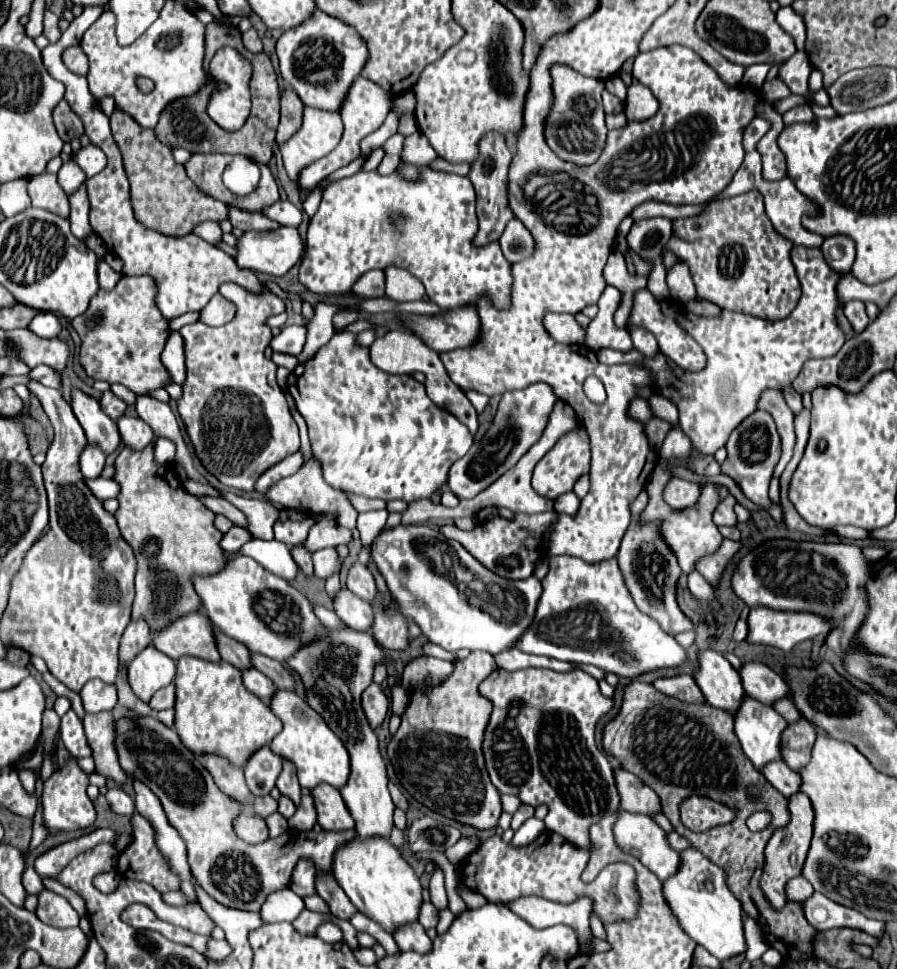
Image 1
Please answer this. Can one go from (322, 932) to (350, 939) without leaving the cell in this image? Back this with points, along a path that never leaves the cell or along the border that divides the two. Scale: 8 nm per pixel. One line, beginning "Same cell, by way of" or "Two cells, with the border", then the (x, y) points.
Two cells, with the border (335, 922), (340, 926), (340, 929), (342, 930), (343, 941)

